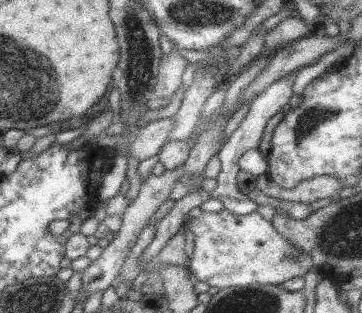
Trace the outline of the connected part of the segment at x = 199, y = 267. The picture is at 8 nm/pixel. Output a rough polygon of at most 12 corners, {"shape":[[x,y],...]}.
{"shape":[[256,211],[188,217],[194,280],[280,285],[313,267]]}

